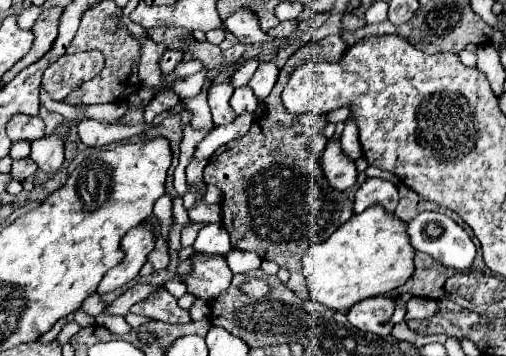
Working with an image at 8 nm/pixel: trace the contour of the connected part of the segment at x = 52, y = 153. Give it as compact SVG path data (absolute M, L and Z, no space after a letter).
M65 122L61 128L57 128L57 134L53 136L43 136L39 140L33 140L31 144L31 154L29 158L43 170L45 174L53 174L61 168L63 164L63 134L67 134L69 126L77 126L71 122Z

